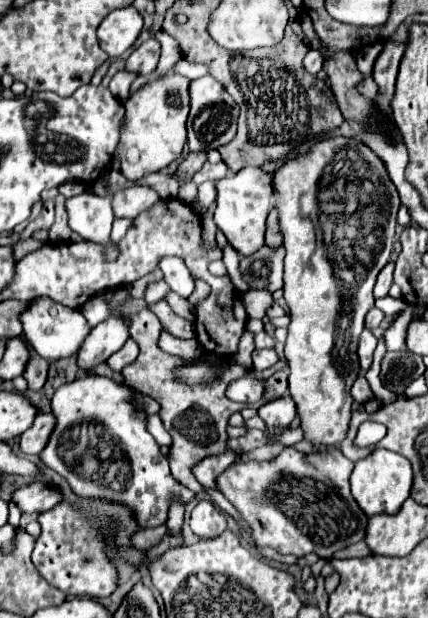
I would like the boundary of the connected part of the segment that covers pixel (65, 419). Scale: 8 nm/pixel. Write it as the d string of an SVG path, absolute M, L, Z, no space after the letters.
M86 374L70 384L64 384L56 390L52 398L52 414L56 416L56 426L48 440L48 452L40 452L40 460L44 466L52 468L60 476L68 480L72 490L78 496L86 498L110 498L116 502L124 502L136 514L140 526L152 528L166 524L168 508L172 500L182 498L188 504L194 494L174 480L166 456L160 452L158 442L146 430L146 410L144 404L136 400L136 390L124 382L114 382L108 376Z

